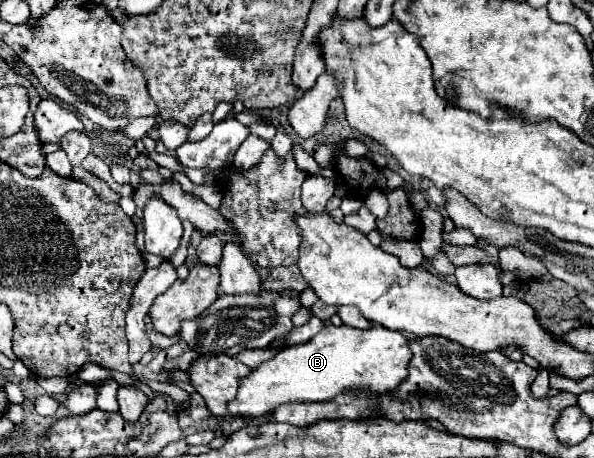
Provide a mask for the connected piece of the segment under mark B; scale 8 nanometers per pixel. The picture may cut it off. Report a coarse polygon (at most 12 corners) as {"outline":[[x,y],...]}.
{"outline":[[325,326],[241,378],[229,420],[407,378],[407,338]]}

